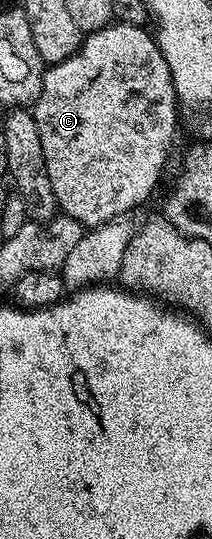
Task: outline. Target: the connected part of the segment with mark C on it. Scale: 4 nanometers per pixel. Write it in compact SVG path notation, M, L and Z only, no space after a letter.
M112 21L106 27L90 32L80 42L74 55L60 63L50 64L44 70L41 97L37 97L37 101L33 104L33 114L37 121L37 129L41 133L41 149L45 149L45 169L49 169L49 181L53 185L58 210L82 223L84 228L90 229L126 216L134 207L145 202L154 193L155 186L163 175L163 166L167 163L167 150L175 139L175 126L179 123L178 110L180 111L180 108L177 106L169 65L165 65L165 57L155 41L154 34L146 26L138 23Z

